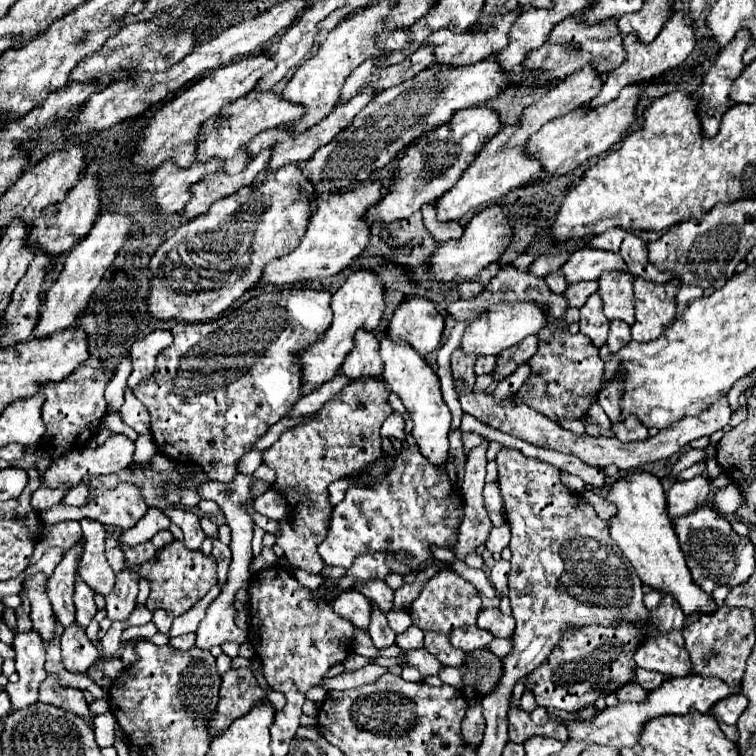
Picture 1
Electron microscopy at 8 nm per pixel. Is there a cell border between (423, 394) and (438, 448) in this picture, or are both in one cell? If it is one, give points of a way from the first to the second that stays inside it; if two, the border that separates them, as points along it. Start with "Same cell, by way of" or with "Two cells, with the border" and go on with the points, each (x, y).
Same cell, by way of (431, 420)

